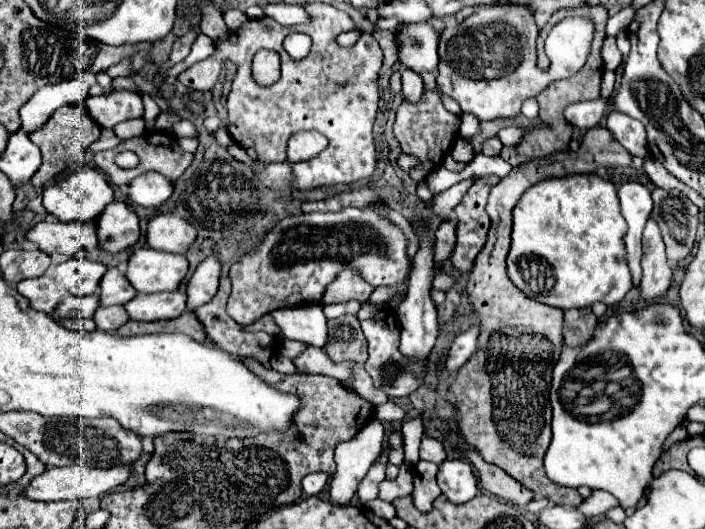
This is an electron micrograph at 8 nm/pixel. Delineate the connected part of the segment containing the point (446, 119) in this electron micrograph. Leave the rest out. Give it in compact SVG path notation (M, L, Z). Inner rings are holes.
M425 89L425 93L423 93L419 103L415 103L415 105L401 103L399 105L397 117L395 117L395 123L393 123L393 135L395 135L395 139L399 141L399 145L401 145L401 149L405 153L411 153L411 155L421 159L421 167L411 171L411 179L413 181L425 179L429 175L429 171L433 169L433 165L441 163L441 157L445 153L449 153L451 143L457 137L459 123L461 123L461 119L457 115L449 113L443 107L441 97L437 93L433 93L433 91L427 91L427 89Z

